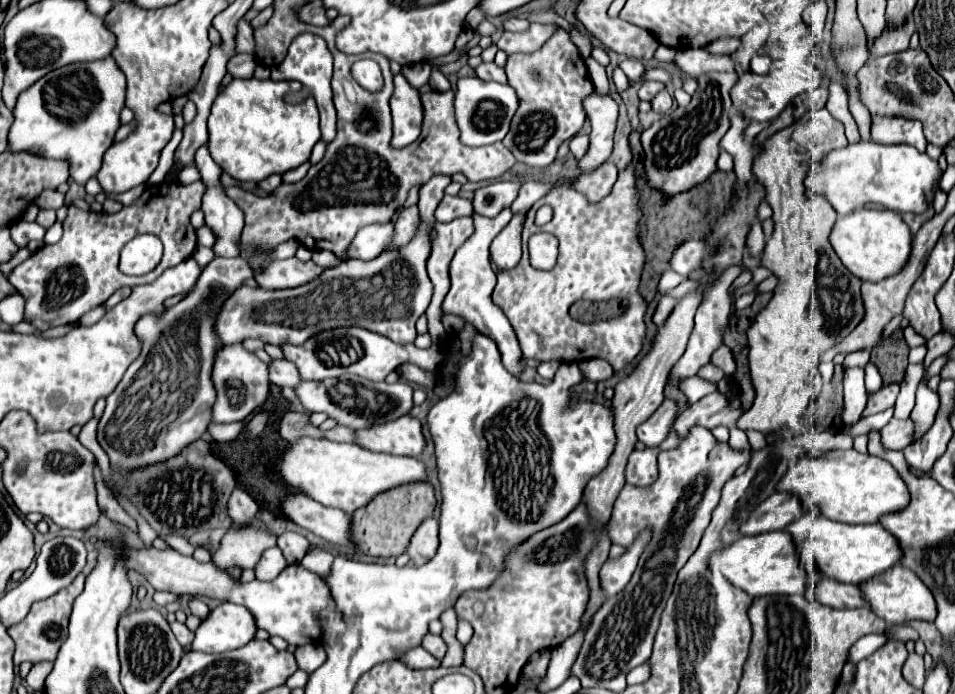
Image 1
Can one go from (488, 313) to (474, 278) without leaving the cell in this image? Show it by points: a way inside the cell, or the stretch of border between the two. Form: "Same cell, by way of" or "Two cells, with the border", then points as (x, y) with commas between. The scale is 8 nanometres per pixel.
Same cell, by way of (475, 296)

